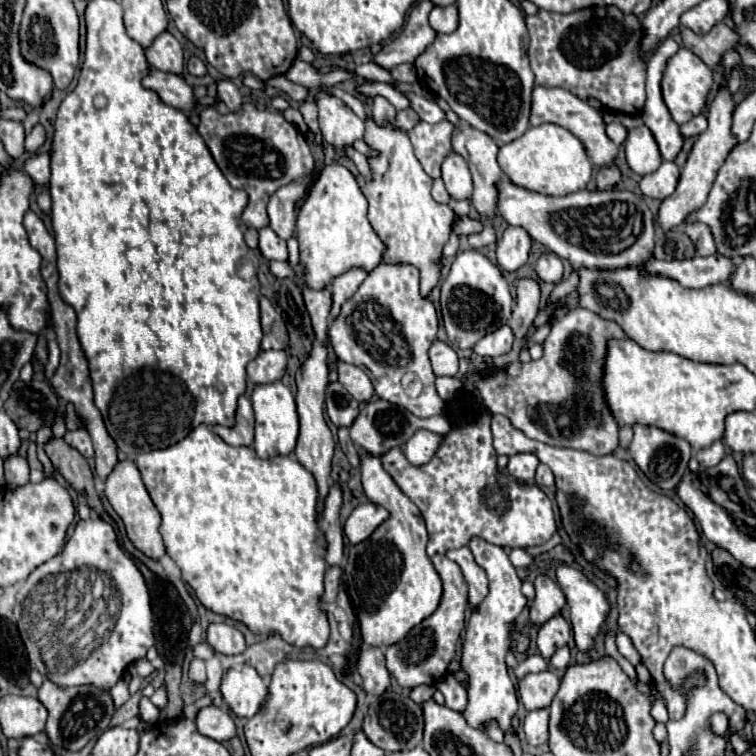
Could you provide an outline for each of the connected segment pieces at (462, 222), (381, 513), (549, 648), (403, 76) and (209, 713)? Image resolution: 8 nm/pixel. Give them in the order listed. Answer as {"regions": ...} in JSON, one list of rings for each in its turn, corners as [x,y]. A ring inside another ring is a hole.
{"regions":[[[[459,217],[457,223],[455,223],[455,233],[457,235],[469,235],[469,233],[477,233],[483,229],[483,223],[477,221],[477,219],[471,219],[471,217]]],[[[363,503],[355,507],[345,523],[345,535],[355,545],[365,541],[383,521],[389,519],[389,511],[375,503]]],[[[561,613],[553,615],[547,623],[541,625],[539,629],[539,635],[537,635],[537,647],[541,651],[541,655],[545,659],[549,659],[559,647],[567,645],[571,637],[571,627],[569,623],[563,619]]],[[[403,63],[403,65],[393,67],[389,73],[391,73],[391,77],[393,77],[395,81],[399,81],[399,83],[415,83],[415,81],[417,81],[415,69],[413,69],[413,65],[409,65],[409,63]]],[[[209,705],[199,709],[197,717],[195,717],[195,727],[201,735],[215,739],[215,741],[227,741],[235,735],[235,723],[233,719],[227,715],[227,711]]]]}

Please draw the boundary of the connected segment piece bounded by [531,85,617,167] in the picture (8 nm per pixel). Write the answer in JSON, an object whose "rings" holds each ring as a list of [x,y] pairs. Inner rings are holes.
{"rings":[[[543,85],[533,87],[531,125],[541,125],[541,123],[555,123],[555,125],[561,125],[563,129],[571,131],[583,143],[589,159],[599,167],[613,163],[613,159],[617,155],[617,145],[605,135],[605,123],[603,123],[601,113],[595,111],[593,107],[589,107],[585,101],[581,101],[573,93],[569,93],[567,89],[543,87]]]}

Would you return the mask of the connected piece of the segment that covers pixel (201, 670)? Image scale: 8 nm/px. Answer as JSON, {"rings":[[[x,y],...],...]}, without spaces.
{"rings":[[[193,659],[187,671],[187,679],[189,683],[205,683],[207,675],[205,675],[205,661],[201,659]]]}

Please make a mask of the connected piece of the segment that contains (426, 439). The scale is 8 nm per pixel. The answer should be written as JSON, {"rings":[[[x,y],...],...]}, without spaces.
{"rings":[[[417,431],[405,445],[405,457],[413,463],[413,465],[423,465],[427,463],[433,453],[437,451],[441,443],[441,435],[429,433],[429,431]]]}

